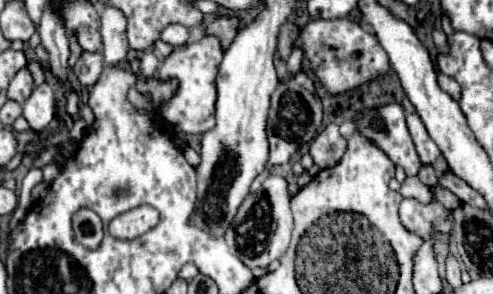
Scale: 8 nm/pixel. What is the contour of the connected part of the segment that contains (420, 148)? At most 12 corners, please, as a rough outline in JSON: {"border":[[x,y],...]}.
{"border":[[408,114],[408,130],[422,164],[440,156],[418,114]]}

